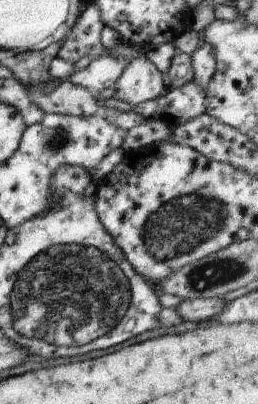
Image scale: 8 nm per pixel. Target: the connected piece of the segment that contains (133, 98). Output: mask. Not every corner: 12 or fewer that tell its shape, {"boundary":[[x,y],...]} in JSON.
{"boundary":[[146,58],[127,62],[112,99],[131,106],[166,90]]}

